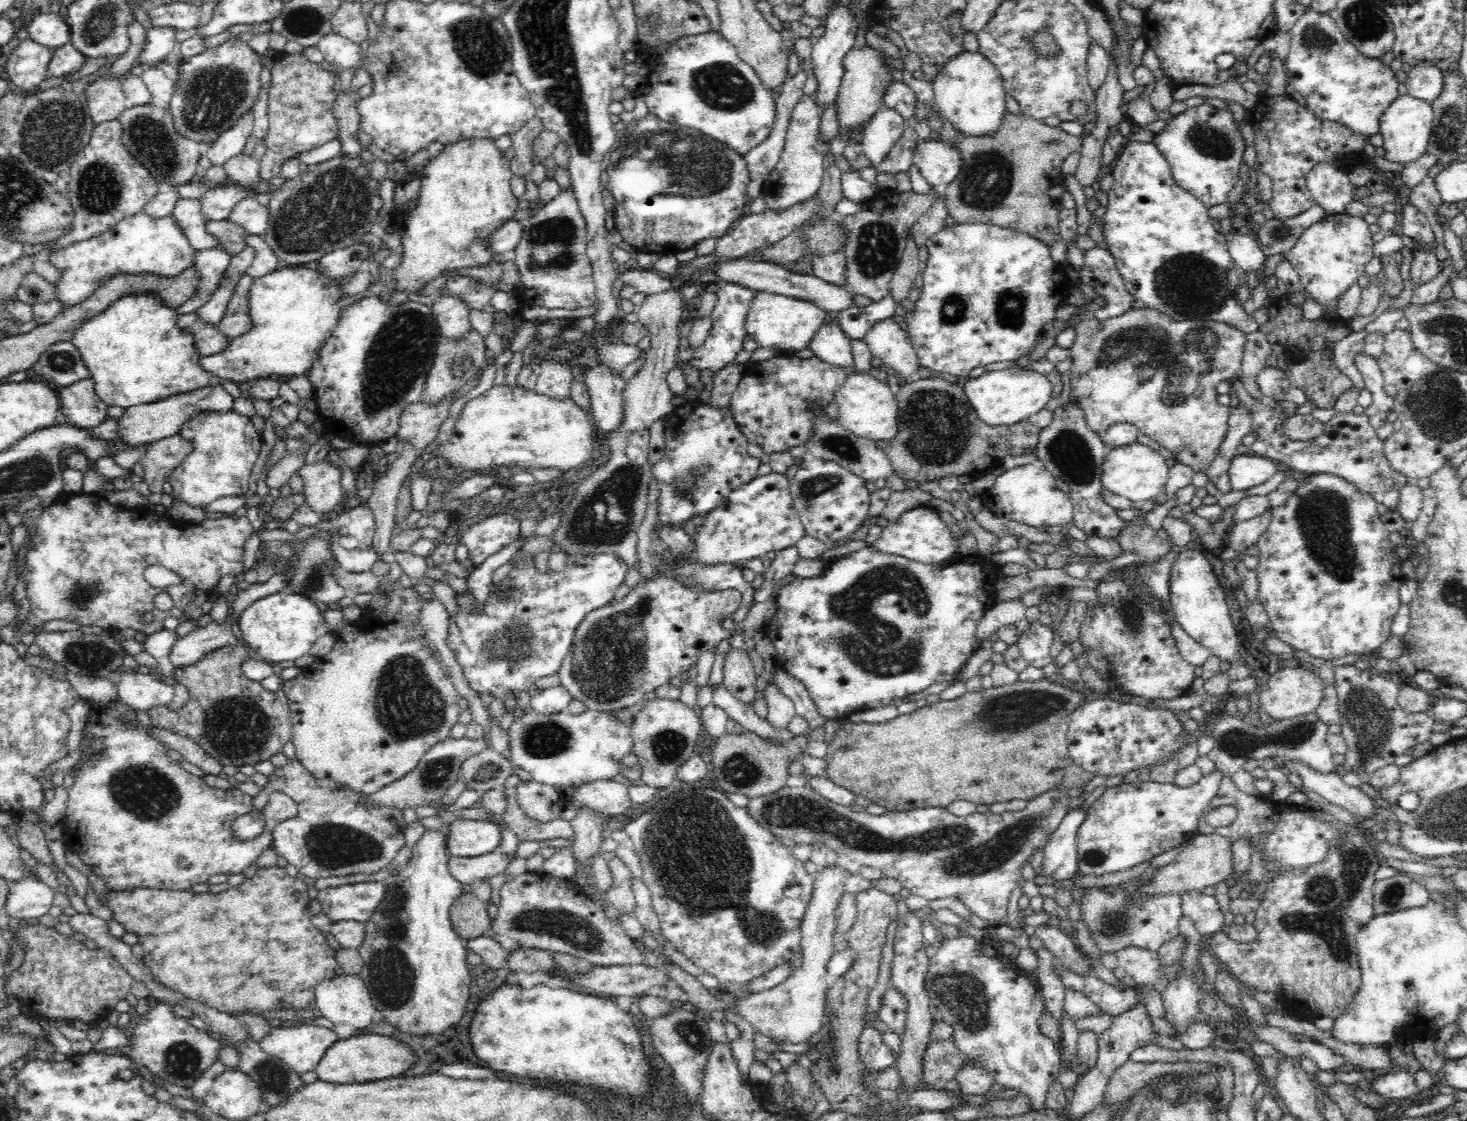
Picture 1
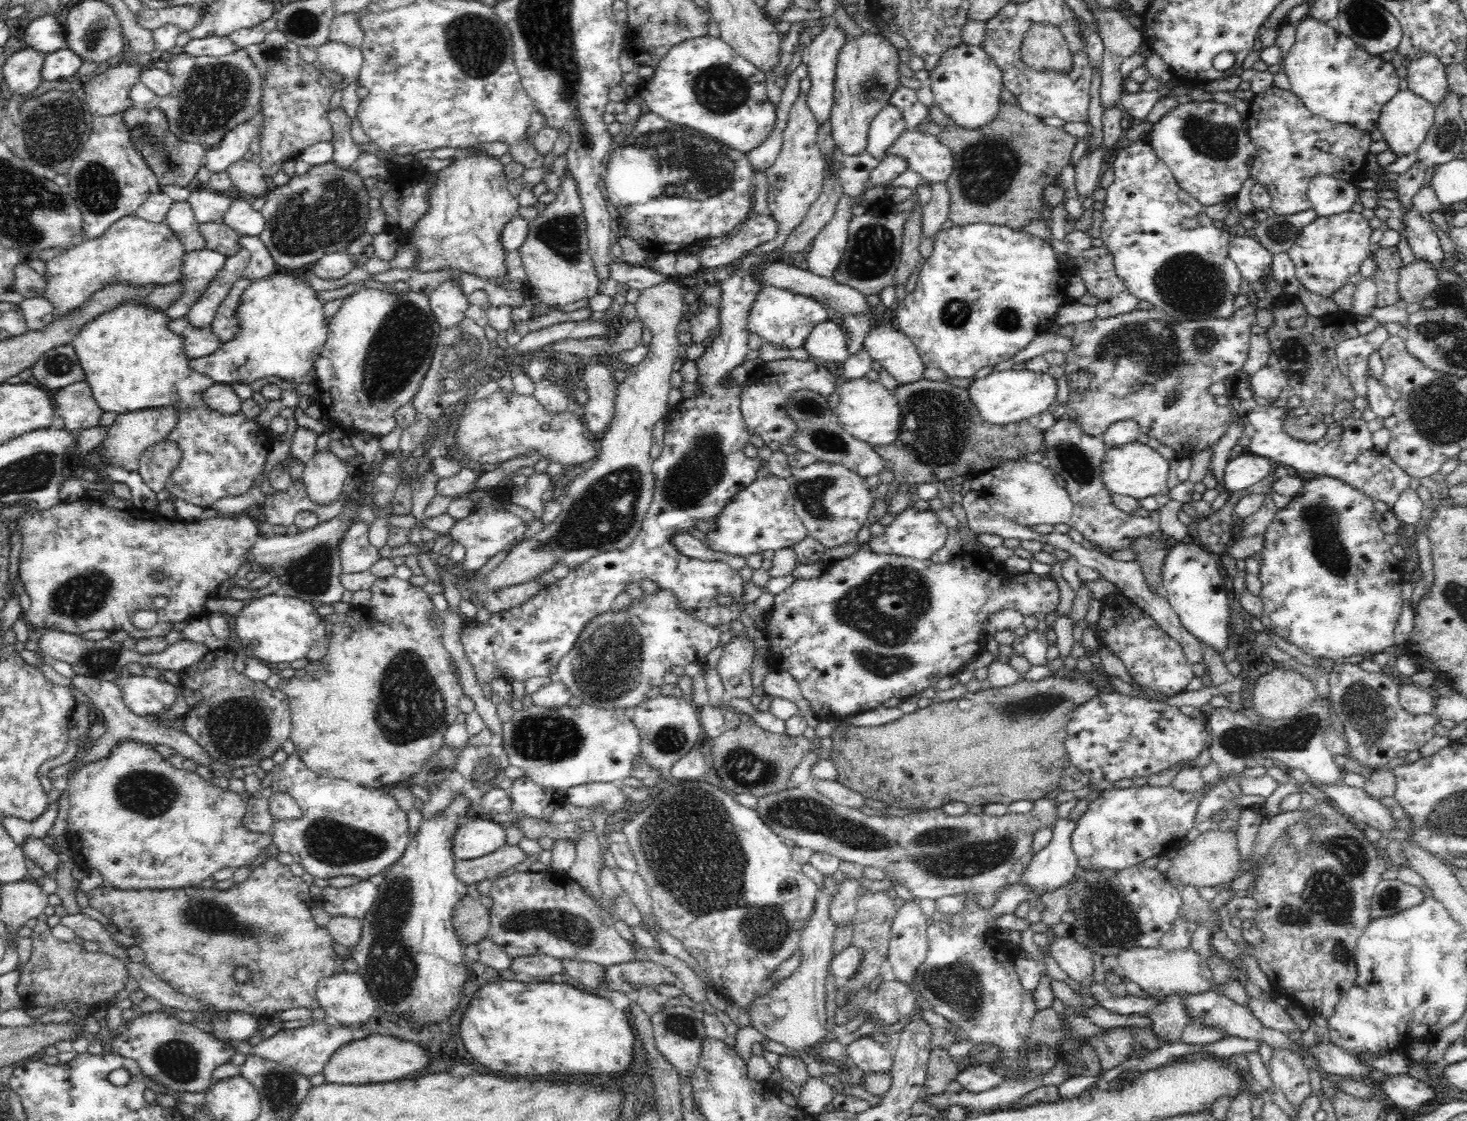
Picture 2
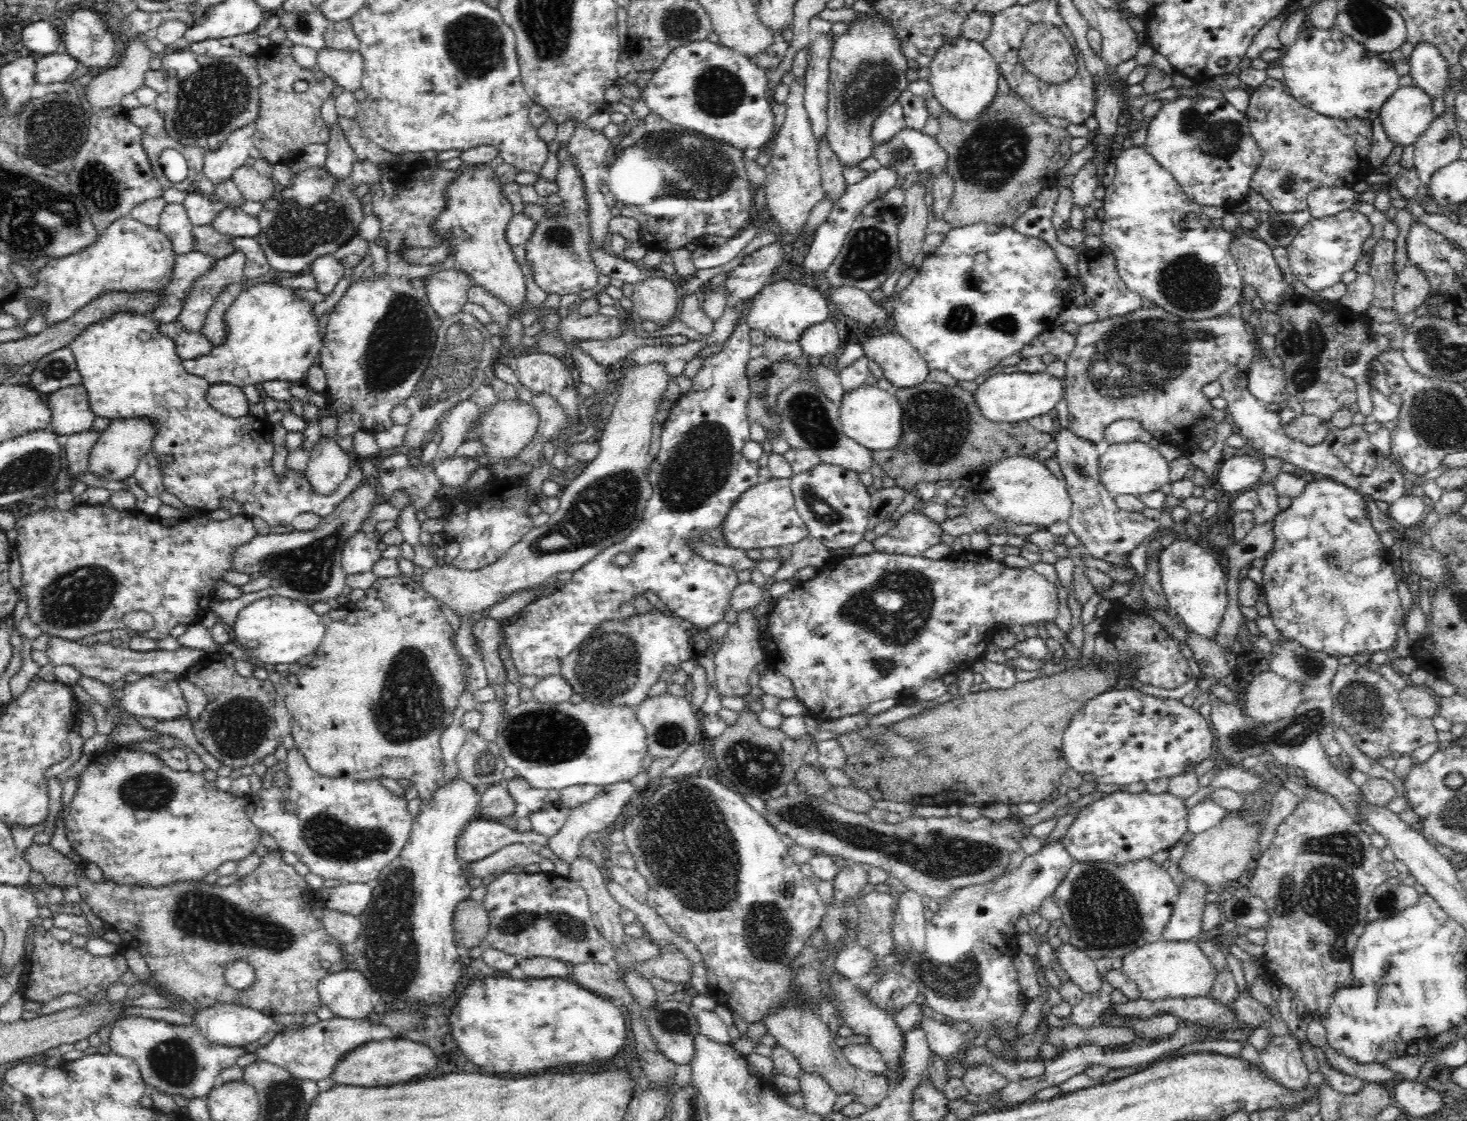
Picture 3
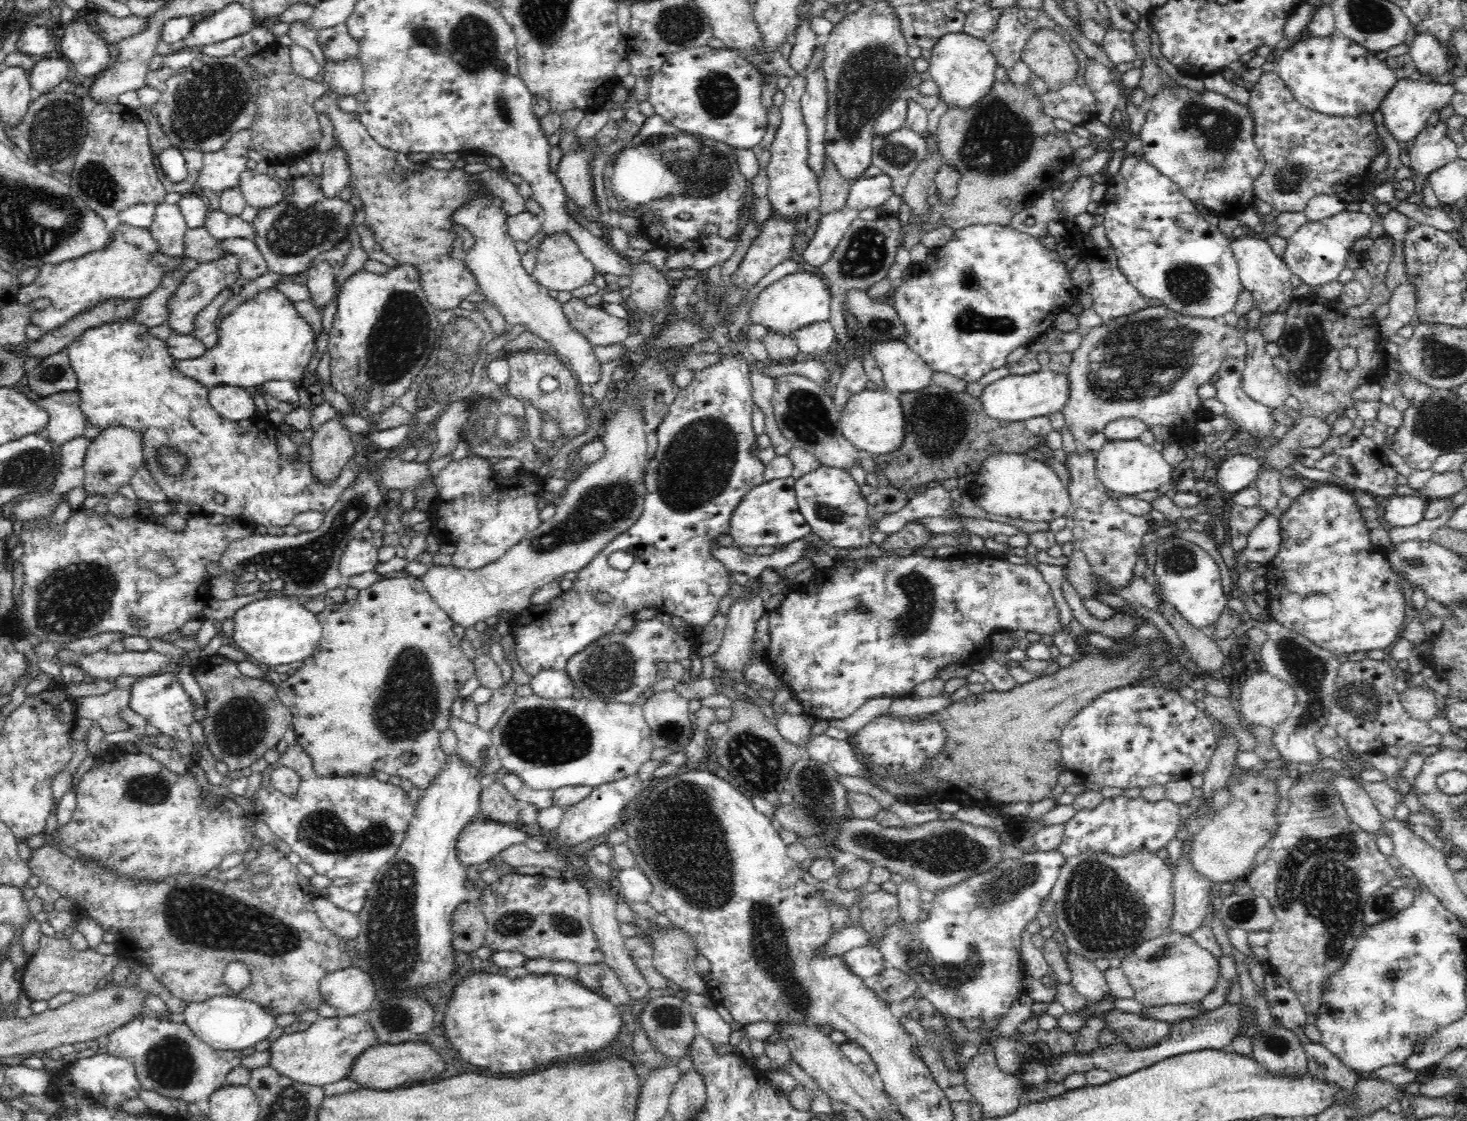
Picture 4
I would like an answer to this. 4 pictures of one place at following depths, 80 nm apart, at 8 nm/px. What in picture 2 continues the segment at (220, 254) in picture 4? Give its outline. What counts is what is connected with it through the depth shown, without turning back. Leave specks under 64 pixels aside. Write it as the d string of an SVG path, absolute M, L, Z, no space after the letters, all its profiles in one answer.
M224 221L200 223L200 233L206 239L206 250L216 250L227 258L235 256L243 247L239 244L241 234L232 230Z

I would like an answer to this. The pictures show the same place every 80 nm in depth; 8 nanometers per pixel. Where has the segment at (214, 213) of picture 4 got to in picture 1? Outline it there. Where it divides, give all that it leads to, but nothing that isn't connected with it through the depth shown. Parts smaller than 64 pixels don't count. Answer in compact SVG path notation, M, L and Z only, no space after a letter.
M254 193L234 204L228 219L240 225L247 235L262 235L268 230L268 216L268 205L260 204Z

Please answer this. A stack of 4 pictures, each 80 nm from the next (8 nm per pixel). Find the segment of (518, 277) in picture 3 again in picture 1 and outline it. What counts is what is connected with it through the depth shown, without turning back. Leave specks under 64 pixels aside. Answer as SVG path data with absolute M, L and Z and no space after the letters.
M468 137L444 145L437 156L431 156L418 177L421 187L418 193L418 206L401 221L401 264L393 270L394 290L398 292L420 292L428 282L445 270L486 266L496 253L486 245L489 236L502 224L514 218L518 208L518 197L511 189L511 178L515 174L510 171L510 161L496 147L494 139Z

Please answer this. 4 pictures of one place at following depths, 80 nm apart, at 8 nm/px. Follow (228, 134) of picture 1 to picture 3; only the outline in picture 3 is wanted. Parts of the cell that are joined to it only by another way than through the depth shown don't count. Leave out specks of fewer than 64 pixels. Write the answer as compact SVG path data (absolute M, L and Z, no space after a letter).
M253 126L239 128L215 150L205 151L203 170L199 176L206 176L212 184L231 180L237 168L244 166L253 143Z

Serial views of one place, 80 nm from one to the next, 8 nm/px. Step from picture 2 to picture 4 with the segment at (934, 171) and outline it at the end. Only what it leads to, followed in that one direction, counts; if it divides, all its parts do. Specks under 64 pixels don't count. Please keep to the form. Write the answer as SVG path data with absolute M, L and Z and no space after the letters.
M902 127L886 136L874 136L872 150L871 163L881 168L881 172L890 175L894 194L903 200L903 192L910 174L930 152L925 134L916 134Z

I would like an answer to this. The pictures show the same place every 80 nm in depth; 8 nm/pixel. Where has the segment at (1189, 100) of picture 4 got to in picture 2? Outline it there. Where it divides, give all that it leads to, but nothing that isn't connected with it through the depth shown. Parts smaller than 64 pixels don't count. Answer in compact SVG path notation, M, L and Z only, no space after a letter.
M1196 102L1179 104L1168 112L1147 134L1146 142L1156 151L1158 157L1170 167L1178 184L1200 204L1212 206L1220 202L1228 202L1240 190L1242 183L1250 174L1246 161L1254 156L1256 147L1251 141L1247 124L1244 124L1234 106L1220 102Z

